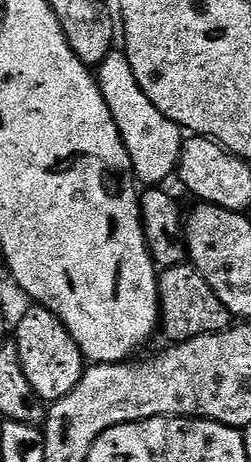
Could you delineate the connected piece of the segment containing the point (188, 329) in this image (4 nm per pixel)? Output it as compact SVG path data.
M191 263L175 265L163 270L160 279L160 320L162 333L173 342L189 341L198 335L220 333L233 324L234 318L228 308L214 295L214 287L206 283L206 279Z

